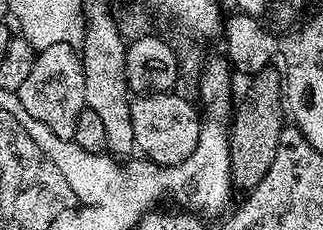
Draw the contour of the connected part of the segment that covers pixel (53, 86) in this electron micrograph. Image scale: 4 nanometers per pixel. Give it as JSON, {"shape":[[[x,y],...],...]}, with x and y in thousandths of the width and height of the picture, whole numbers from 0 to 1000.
{"shape":[[[167,187],[167,204],[121,217],[105,257],[105,296],[56,391],[62,443],[68,465],[80,465],[84,491],[105,500],[118,535],[155,552],[167,587],[207,613],[223,609],[229,552],[241,552],[241,500],[254,500],[266,465],[263,413],[260,278],[248,265],[238,200],[204,187]]]}

